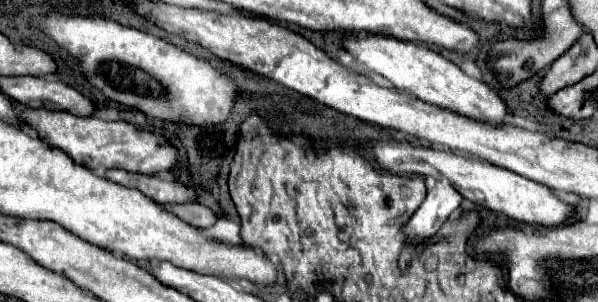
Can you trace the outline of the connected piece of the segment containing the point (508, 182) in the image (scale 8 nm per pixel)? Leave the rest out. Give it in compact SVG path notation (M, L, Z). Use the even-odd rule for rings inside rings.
M372 143L372 151L378 157L380 165L392 173L416 173L422 177L432 175L434 179L448 179L452 187L462 193L466 199L474 201L480 207L488 207L496 213L504 213L518 223L538 225L538 227L560 227L574 221L574 205L556 197L546 185L528 181L518 173L506 171L492 163L474 161L468 157L458 157L444 149L432 147L412 147L410 143Z

